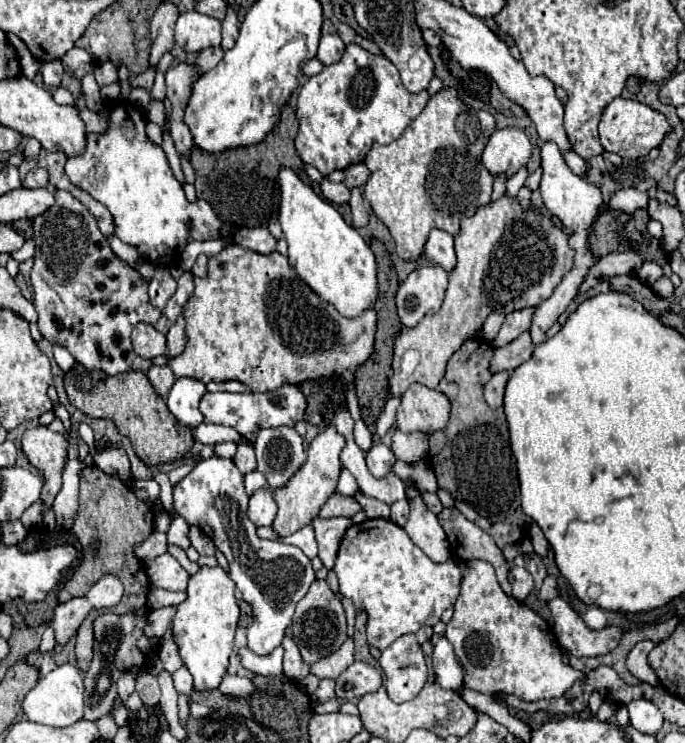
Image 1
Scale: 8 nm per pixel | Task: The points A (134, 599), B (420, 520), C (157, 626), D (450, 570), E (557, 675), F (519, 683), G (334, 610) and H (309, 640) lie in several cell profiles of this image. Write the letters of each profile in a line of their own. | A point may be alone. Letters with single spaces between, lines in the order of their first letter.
A
B
C
D
E F
G H

